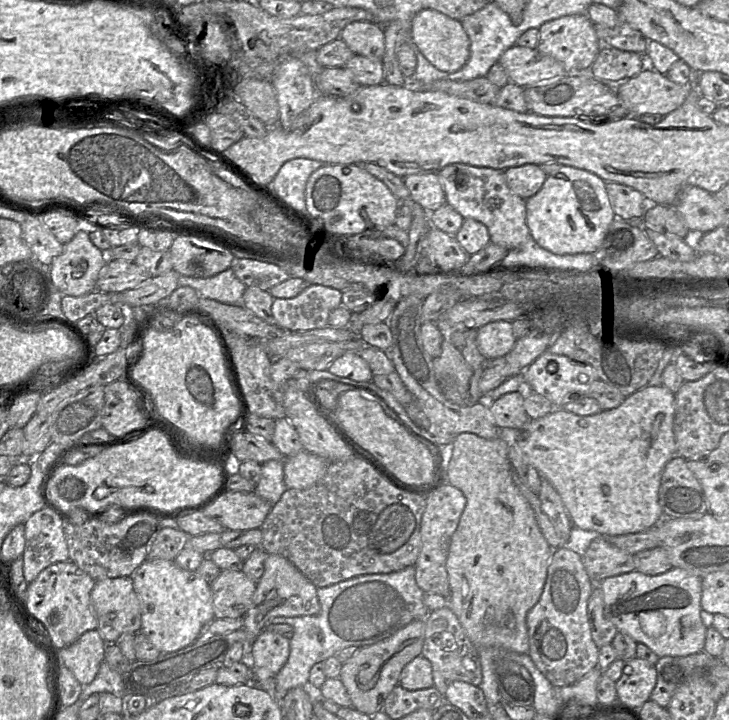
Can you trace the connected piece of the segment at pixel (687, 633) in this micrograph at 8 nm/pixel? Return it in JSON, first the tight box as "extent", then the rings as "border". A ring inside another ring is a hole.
{"extent":[596,567,707,658],"border":[[[678,567],[659,575],[646,575],[638,571],[608,577],[596,583],[602,591],[605,616],[618,632],[629,635],[635,642],[645,644],[659,658],[682,657],[701,652],[704,649],[707,627],[700,618],[702,578]]]}

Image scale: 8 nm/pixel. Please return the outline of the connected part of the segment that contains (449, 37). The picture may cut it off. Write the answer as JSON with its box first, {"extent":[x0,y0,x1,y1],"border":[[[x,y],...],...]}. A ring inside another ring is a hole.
{"extent":[410,9,470,72],"border":[[[431,9],[421,10],[412,19],[410,41],[431,65],[442,72],[459,71],[470,56],[470,40],[461,22]]]}

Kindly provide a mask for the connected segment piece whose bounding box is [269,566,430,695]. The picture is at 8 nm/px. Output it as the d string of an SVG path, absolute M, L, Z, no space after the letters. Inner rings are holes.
M415 567L386 574L360 575L337 584L317 588L320 612L312 616L274 617L269 624L288 624L294 634L289 640L289 657L275 675L277 695L296 687L310 688L309 674L314 664L327 660L342 649L364 647L384 640L430 612L423 602L424 591L415 580Z

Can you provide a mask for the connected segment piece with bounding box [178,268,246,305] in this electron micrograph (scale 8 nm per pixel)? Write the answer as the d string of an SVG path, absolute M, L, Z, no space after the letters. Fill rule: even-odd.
M228 268L212 277L197 278L180 275L178 286L195 289L200 297L209 298L229 305L241 305L245 284Z

